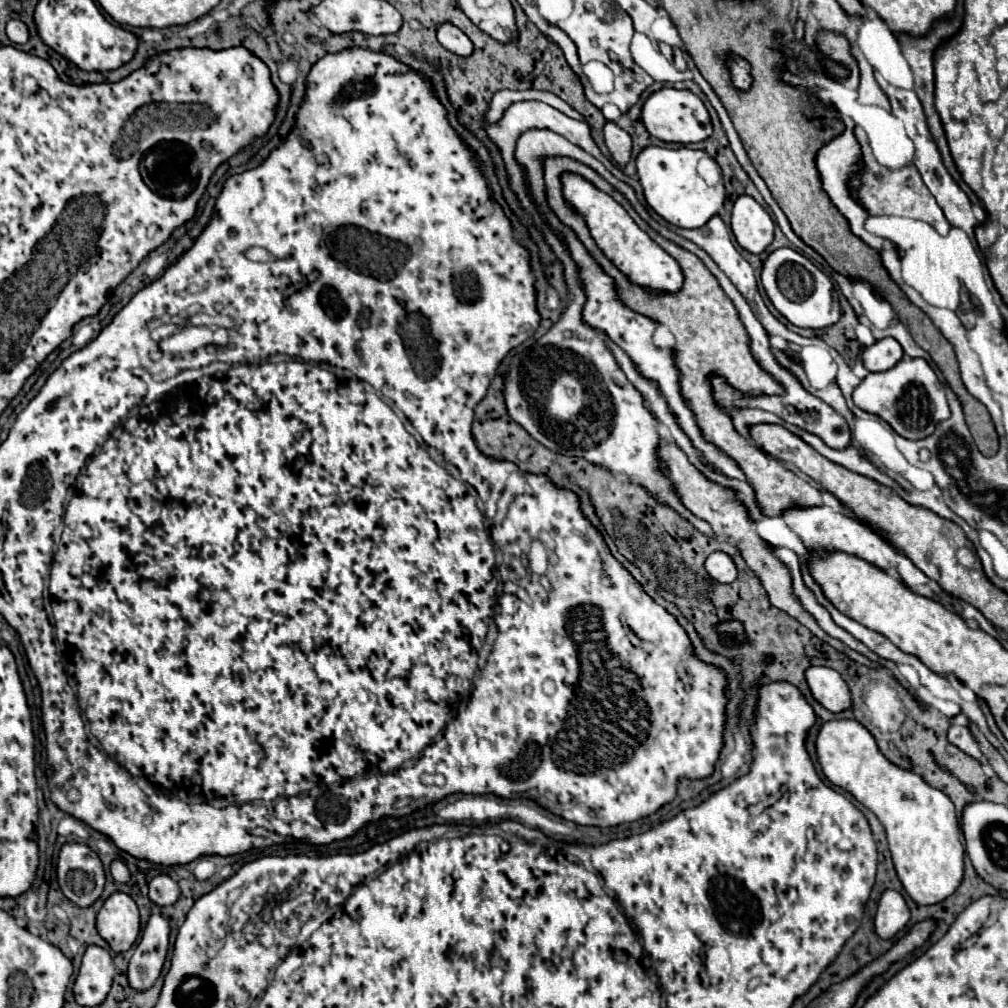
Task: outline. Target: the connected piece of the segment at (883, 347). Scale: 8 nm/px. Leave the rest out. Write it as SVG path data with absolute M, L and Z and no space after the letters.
M882 338L862 350L862 362L870 372L884 372L896 366L904 356L902 346L894 338Z

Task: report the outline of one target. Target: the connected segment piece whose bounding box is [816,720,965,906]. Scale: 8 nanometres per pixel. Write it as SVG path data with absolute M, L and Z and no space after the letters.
M858 720L822 724L816 738L816 752L824 776L834 786L850 792L882 822L898 878L908 896L928 906L954 894L964 875L965 848L950 798L926 784L918 774L892 764Z

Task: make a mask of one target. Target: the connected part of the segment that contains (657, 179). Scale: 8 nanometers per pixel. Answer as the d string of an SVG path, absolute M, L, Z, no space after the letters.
M648 146L636 158L638 180L644 188L648 206L658 212L668 224L678 228L700 228L724 206L726 190L724 184L708 186L702 176L696 172L696 164L704 158L706 152L690 148L660 148Z

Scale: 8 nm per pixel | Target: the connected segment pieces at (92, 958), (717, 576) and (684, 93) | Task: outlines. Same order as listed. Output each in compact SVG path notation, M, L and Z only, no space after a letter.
M88 946L74 984L74 998L80 1006L98 1006L106 1000L114 978L112 956L100 946Z
M714 552L714 554L710 554L708 560L706 560L706 570L708 570L708 574L710 574L714 580L724 582L724 584L734 582L736 576L738 576L738 568L736 568L734 560L732 560L728 554L724 554L724 552Z
M660 88L654 92L642 106L642 122L646 130L662 140L662 142L672 142L672 144L692 144L692 142L702 142L712 134L712 122L710 114L704 106L704 102L692 94L690 90L676 90L676 88Z

